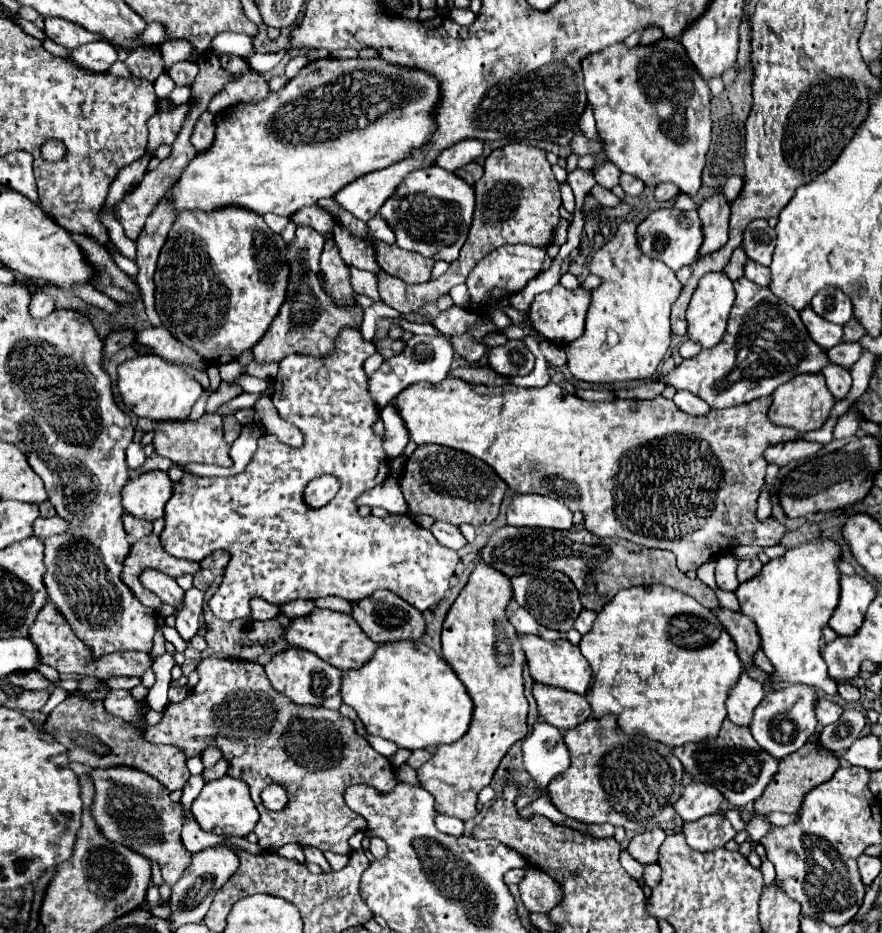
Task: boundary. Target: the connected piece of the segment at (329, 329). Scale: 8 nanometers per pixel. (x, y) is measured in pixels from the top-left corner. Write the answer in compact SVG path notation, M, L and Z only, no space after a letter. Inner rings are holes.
M297 228L293 244L287 244L287 260L291 266L291 276L289 276L289 298L281 306L281 312L277 320L273 320L269 332L253 346L253 356L255 362L279 362L289 354L303 354L303 356L315 356L315 358L325 358L333 354L335 340L343 328L353 328L359 330L363 322L363 308L353 306L353 308L343 308L337 306L325 290L321 288L317 280L317 270L319 270L319 256L323 250L323 236L319 232L313 232L313 228Z

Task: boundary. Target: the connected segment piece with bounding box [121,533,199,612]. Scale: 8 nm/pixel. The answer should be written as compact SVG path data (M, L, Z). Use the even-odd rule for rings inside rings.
M154 533L131 546L129 555L124 561L121 580L125 582L125 586L133 592L133 596L141 604L159 612L163 602L157 600L157 596L153 596L153 592L149 592L149 590L145 590L145 586L141 586L141 582L139 582L139 574L145 568L159 570L172 578L177 578L181 574L195 574L199 570L199 564L169 555L162 548L159 536Z

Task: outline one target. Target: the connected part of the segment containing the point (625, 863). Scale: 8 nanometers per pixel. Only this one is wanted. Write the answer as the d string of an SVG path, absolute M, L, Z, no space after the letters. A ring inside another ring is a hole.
M627 850L621 852L621 866L625 868L625 872L627 872L629 876L633 876L633 879L637 881L642 880L644 872L643 865L636 861Z

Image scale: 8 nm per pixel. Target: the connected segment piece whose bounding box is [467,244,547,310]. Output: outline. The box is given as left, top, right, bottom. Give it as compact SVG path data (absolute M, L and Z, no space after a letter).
M515 244L515 246L505 246L493 250L485 260L481 260L473 272L469 274L467 286L471 292L471 310L479 310L481 306L487 304L487 296L493 294L495 298L501 298L503 294L515 294L519 292L531 278L535 278L541 272L543 260L547 256L547 248L537 248L537 246L525 246L525 244Z

